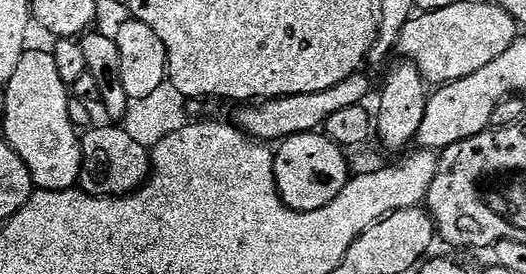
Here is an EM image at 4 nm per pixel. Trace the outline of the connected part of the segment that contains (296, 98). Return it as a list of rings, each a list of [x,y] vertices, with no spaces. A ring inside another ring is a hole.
[[[365,72],[352,74],[347,80],[335,84],[335,88],[327,88],[323,92],[310,94],[293,94],[289,98],[274,98],[260,104],[245,104],[235,119],[235,125],[242,133],[266,144],[277,144],[290,138],[293,134],[312,134],[320,131],[332,113],[343,108],[362,105],[369,94],[369,78]]]

